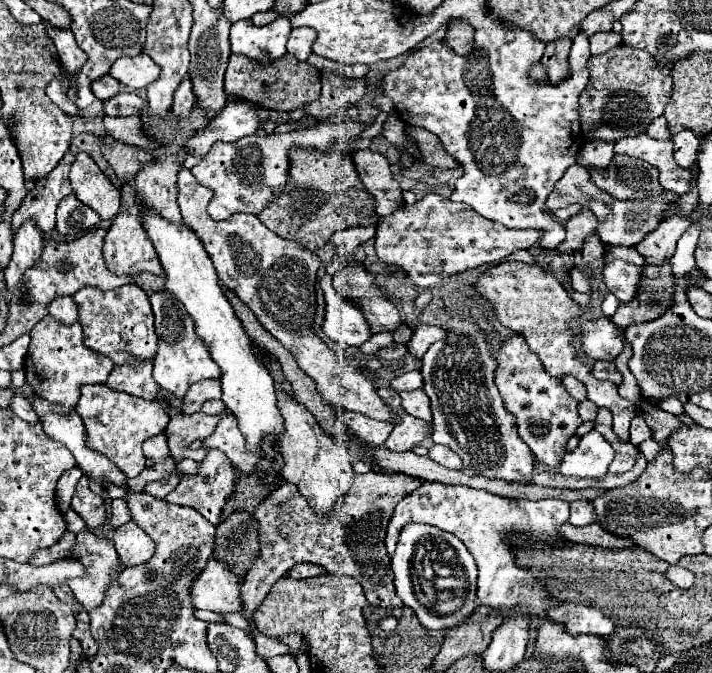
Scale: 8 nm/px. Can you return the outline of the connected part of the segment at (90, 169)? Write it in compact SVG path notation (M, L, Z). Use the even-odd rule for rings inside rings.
M85 152L77 154L69 174L73 194L91 210L95 210L101 220L113 220L121 208L121 192L111 184L111 180L99 170L93 158Z

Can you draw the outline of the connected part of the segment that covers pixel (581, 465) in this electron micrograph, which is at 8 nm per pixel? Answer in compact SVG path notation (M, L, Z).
M593 429L581 437L579 446L571 454L563 456L557 472L577 478L601 478L605 476L614 455L604 436Z

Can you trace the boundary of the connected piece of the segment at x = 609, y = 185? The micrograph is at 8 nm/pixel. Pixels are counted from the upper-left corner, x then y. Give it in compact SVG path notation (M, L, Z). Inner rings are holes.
M619 156L609 162L609 166L601 172L591 170L591 180L607 190L615 198L647 198L661 194L661 184L657 178L657 168L649 166L643 160L631 156Z

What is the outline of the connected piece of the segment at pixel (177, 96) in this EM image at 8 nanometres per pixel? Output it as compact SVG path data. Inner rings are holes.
M189 76L183 78L183 82L177 86L175 94L173 94L173 112L175 116L187 116L191 112L195 104L195 94L193 94L193 84L189 80Z

